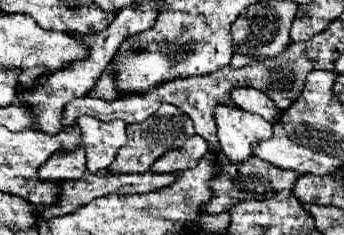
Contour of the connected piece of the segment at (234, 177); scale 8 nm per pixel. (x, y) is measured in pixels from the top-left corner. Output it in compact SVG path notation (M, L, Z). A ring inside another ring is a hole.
M215 152L219 164L223 166L223 174L211 180L211 190L215 194L215 198L203 206L203 210L207 214L221 214L231 210L231 206L235 206L235 202L245 202L245 200L263 200L263 198L271 198L273 192L279 190L293 190L299 174L295 174L293 170L279 170L277 166L271 166L269 162L263 162L259 158L249 158L241 164L233 164L227 160L227 156L223 156L221 152Z

